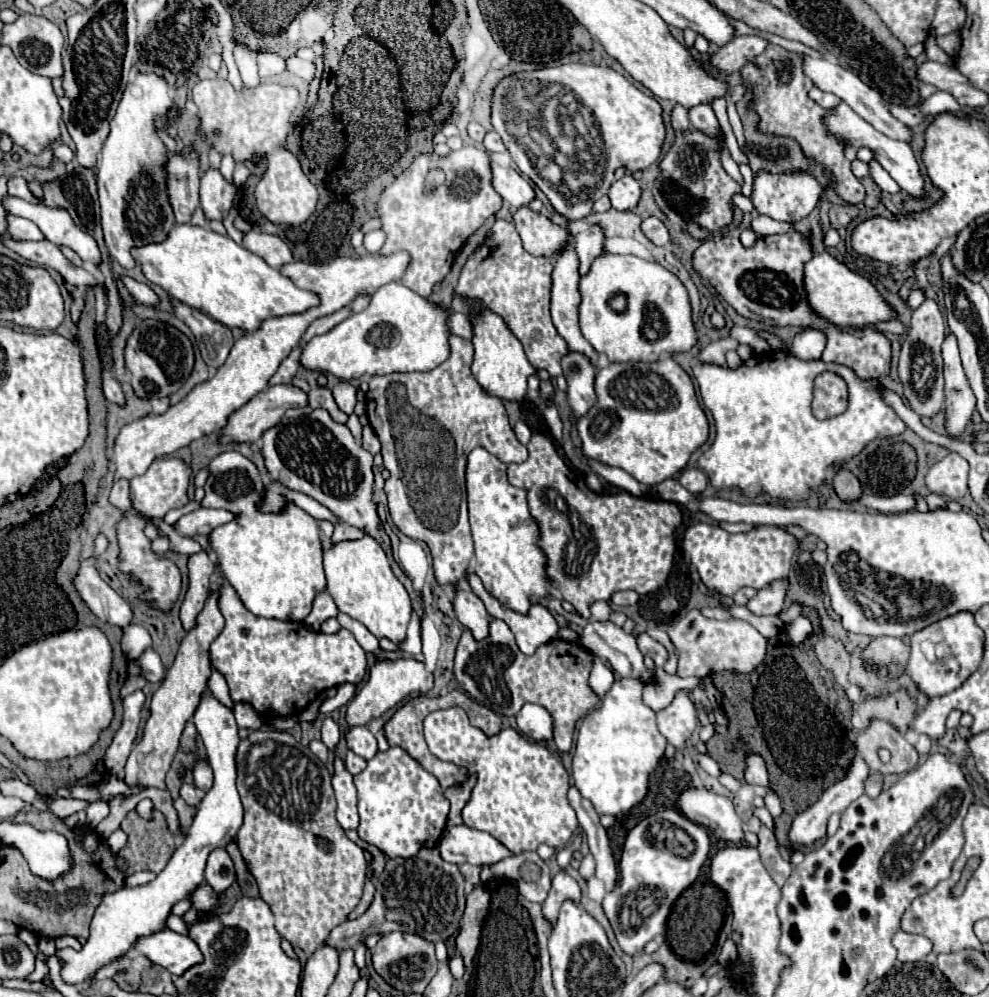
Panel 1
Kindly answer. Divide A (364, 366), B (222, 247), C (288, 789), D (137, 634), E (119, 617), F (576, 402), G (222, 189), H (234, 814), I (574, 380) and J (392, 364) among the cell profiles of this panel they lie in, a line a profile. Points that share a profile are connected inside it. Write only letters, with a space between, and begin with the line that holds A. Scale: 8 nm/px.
A J
B
C
D
E
F I
G
H

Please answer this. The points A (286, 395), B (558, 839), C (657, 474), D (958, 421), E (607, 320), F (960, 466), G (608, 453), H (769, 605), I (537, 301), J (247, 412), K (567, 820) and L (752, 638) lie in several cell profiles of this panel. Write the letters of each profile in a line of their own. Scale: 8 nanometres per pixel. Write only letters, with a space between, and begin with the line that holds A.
A J
B K
C G
D
E
F
H
I
L

